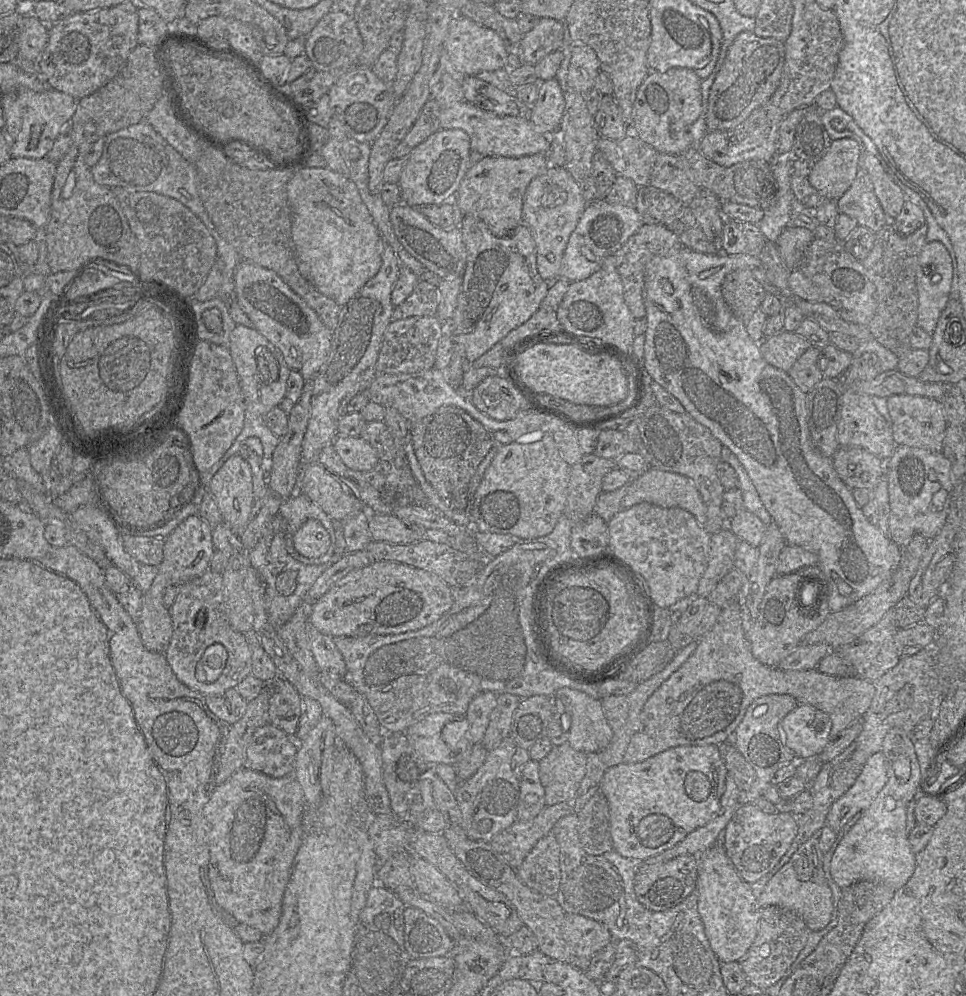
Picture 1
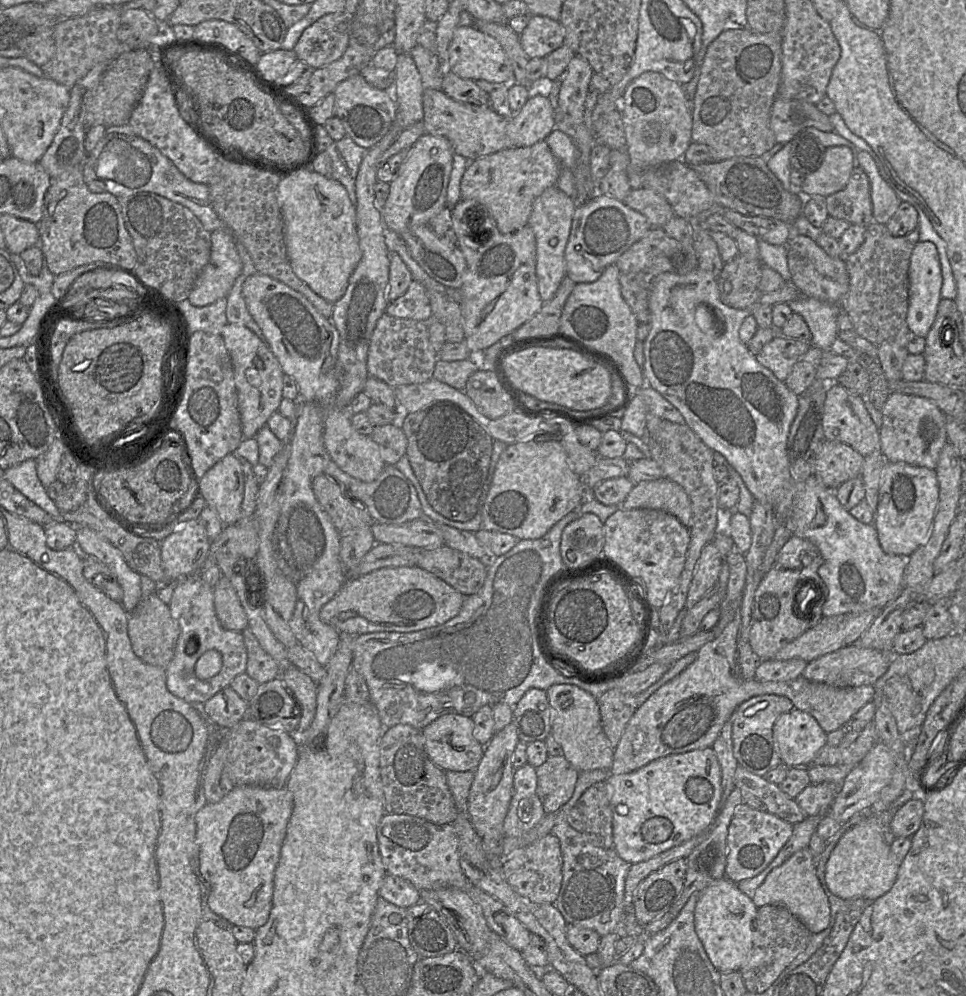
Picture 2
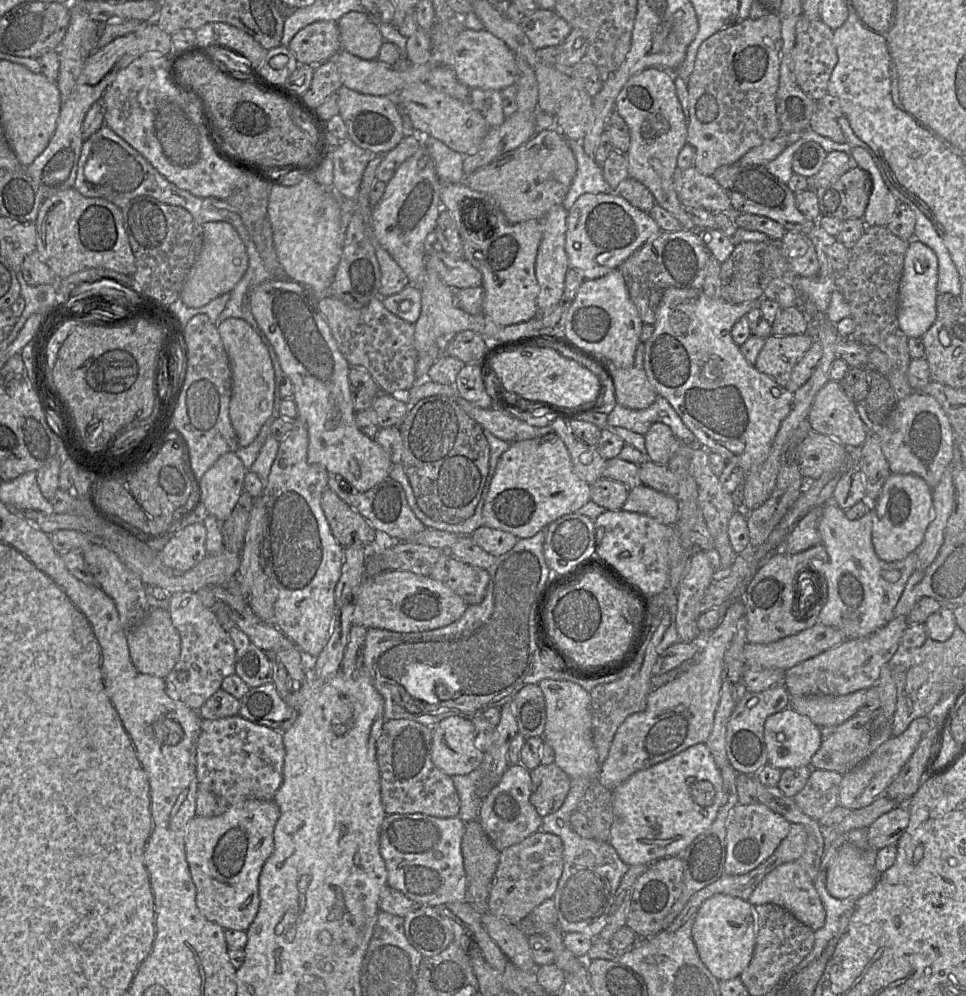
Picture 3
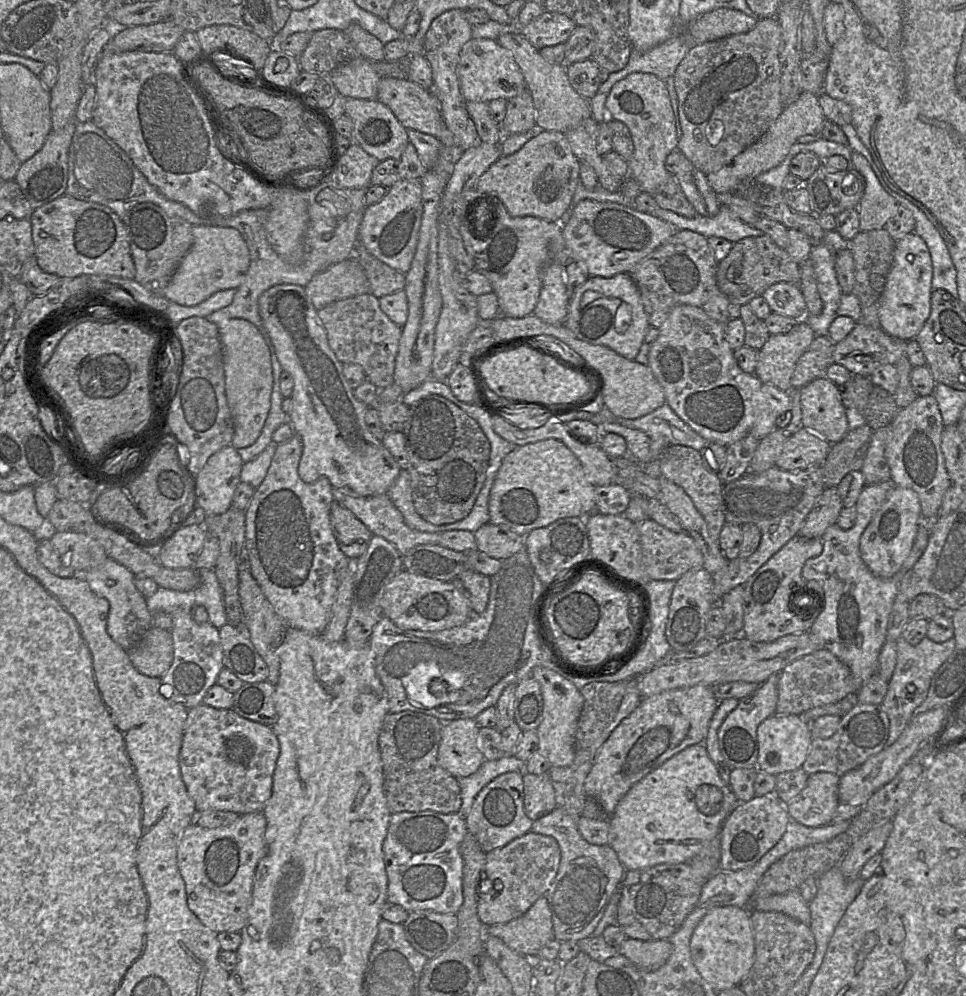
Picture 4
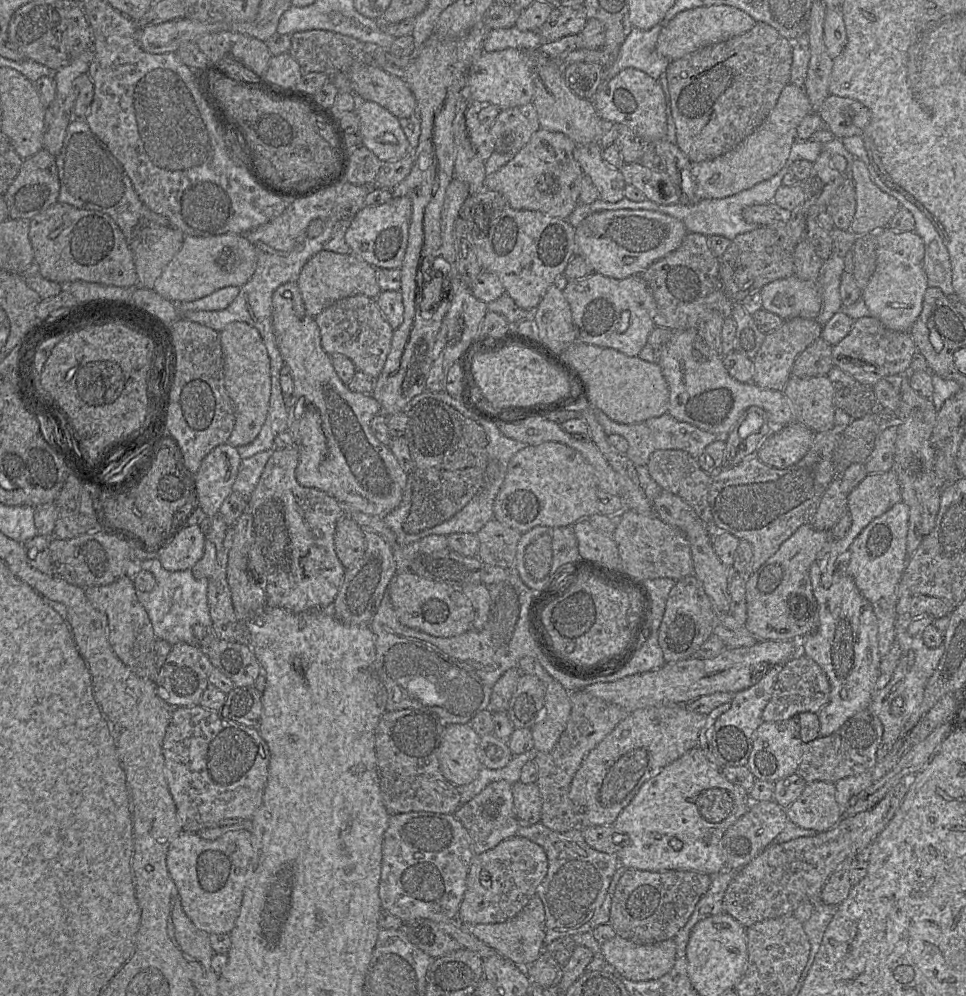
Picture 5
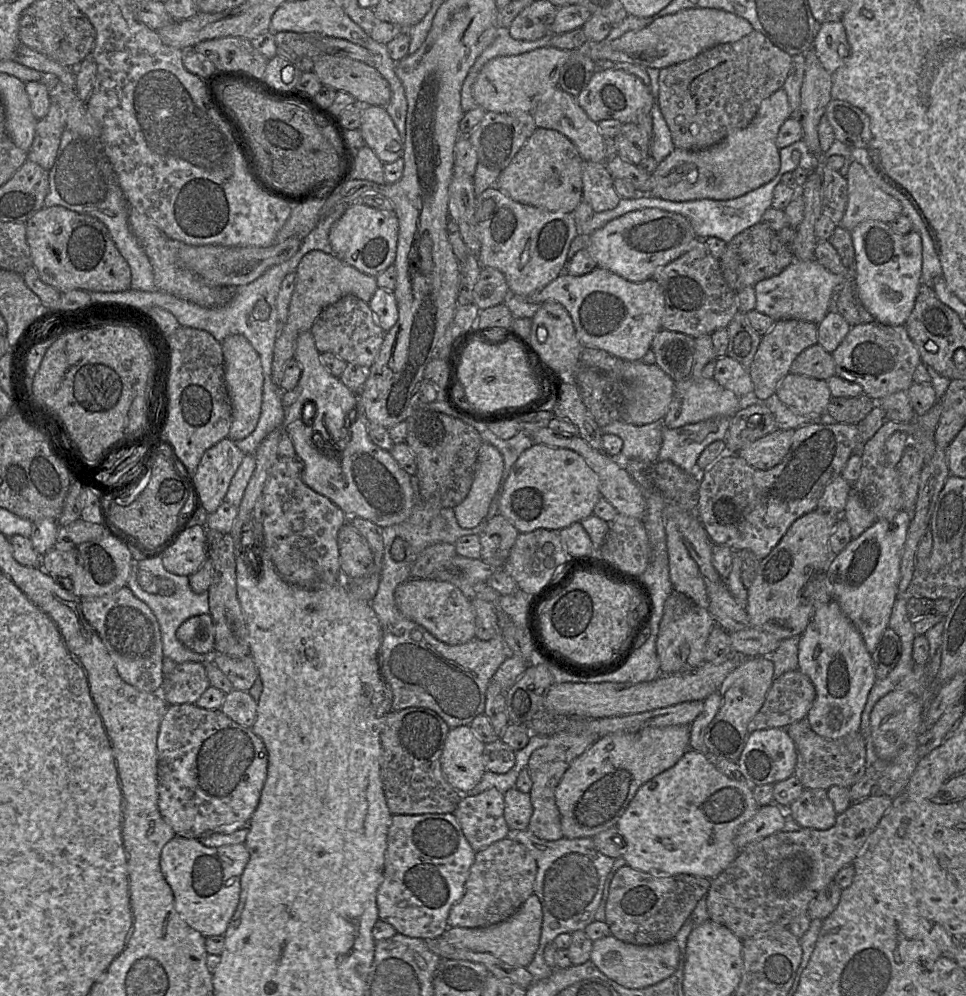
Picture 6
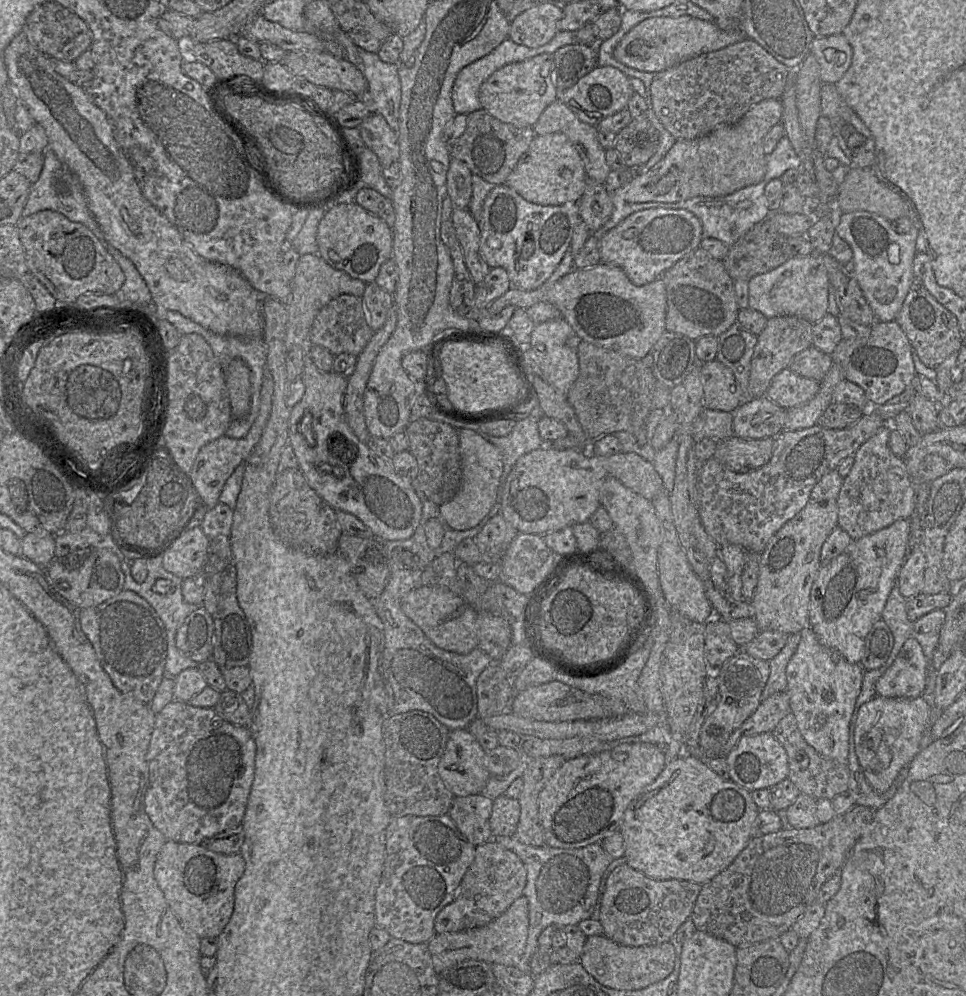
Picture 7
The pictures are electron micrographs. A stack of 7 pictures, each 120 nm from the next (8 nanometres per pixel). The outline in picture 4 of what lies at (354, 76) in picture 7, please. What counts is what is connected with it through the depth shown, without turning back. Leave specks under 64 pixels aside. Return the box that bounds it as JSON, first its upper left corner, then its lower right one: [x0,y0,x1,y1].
[377,77,455,147]

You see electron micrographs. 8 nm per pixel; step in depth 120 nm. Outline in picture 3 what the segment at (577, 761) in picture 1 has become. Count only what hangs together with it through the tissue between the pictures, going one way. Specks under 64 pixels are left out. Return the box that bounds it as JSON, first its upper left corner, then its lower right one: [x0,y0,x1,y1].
[529,762,571,817]

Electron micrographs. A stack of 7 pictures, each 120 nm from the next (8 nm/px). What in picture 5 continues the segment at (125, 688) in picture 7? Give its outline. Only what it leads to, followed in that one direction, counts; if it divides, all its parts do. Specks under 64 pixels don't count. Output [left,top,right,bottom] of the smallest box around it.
[85,574,156,681]

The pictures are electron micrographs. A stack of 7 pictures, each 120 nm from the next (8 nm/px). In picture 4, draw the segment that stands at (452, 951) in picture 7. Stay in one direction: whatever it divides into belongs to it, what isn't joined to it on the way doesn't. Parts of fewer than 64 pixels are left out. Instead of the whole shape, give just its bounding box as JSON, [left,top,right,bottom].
[485,896,553,959]

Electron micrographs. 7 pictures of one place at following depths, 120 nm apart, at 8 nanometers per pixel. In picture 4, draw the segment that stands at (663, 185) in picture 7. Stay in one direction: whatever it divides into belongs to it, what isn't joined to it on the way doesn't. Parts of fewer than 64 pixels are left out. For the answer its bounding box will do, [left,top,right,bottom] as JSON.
[707,91,826,194]

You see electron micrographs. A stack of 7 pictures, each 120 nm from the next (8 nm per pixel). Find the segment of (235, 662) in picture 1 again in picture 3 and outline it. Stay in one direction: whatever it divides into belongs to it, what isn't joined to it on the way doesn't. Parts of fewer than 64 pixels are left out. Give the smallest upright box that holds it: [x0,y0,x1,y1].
[164,592,235,711]

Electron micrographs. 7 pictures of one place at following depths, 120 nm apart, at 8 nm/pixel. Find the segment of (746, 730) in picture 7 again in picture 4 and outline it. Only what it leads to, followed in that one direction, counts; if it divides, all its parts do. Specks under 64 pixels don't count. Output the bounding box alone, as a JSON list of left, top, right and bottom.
[775,649,863,715]

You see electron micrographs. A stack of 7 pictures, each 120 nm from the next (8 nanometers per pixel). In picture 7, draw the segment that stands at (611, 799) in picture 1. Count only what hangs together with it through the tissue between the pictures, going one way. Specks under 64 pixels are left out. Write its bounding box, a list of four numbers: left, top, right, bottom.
[619,754,760,885]

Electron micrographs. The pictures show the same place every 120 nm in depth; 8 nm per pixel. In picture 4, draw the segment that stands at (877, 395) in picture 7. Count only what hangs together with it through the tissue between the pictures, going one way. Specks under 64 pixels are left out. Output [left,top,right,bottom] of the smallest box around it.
[834,322,907,377]

